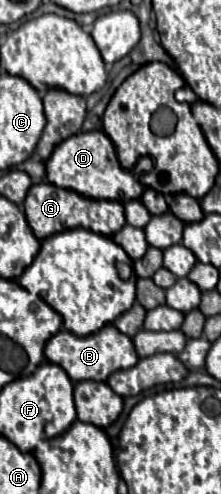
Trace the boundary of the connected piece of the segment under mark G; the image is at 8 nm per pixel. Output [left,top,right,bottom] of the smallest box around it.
[23,182,126,240]

